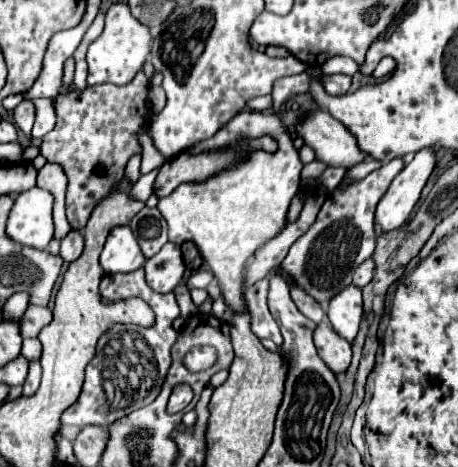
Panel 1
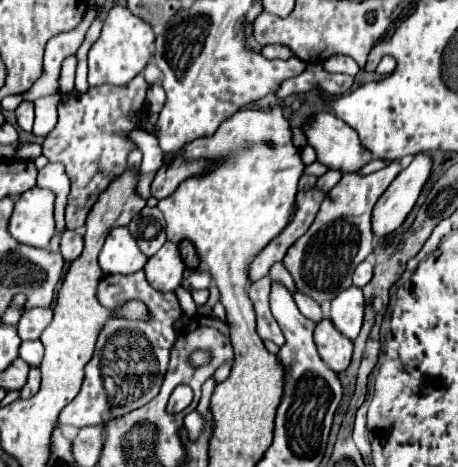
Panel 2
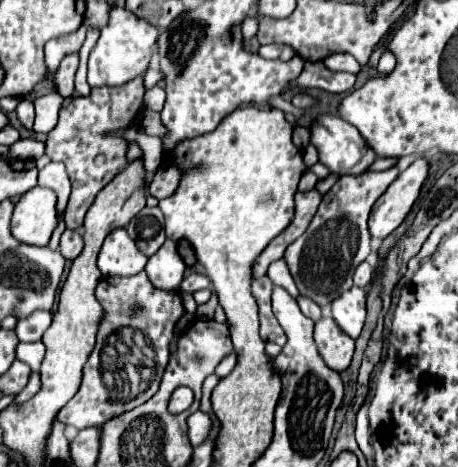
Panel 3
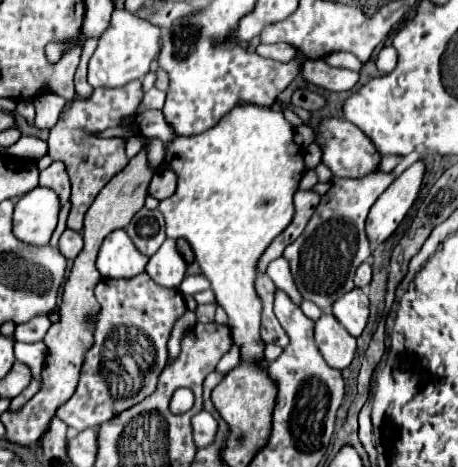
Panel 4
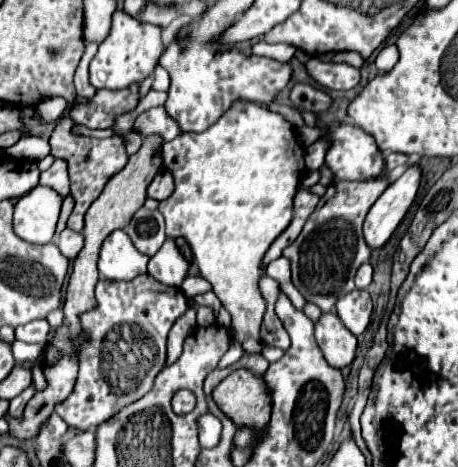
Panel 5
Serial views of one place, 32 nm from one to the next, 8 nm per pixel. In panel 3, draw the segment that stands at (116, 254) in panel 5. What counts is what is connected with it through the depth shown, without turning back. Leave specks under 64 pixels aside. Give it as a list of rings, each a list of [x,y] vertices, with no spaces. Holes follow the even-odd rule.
[[[124,228],[112,230],[98,254],[98,268],[102,276],[134,276],[144,270],[146,262],[148,258],[136,248]]]

